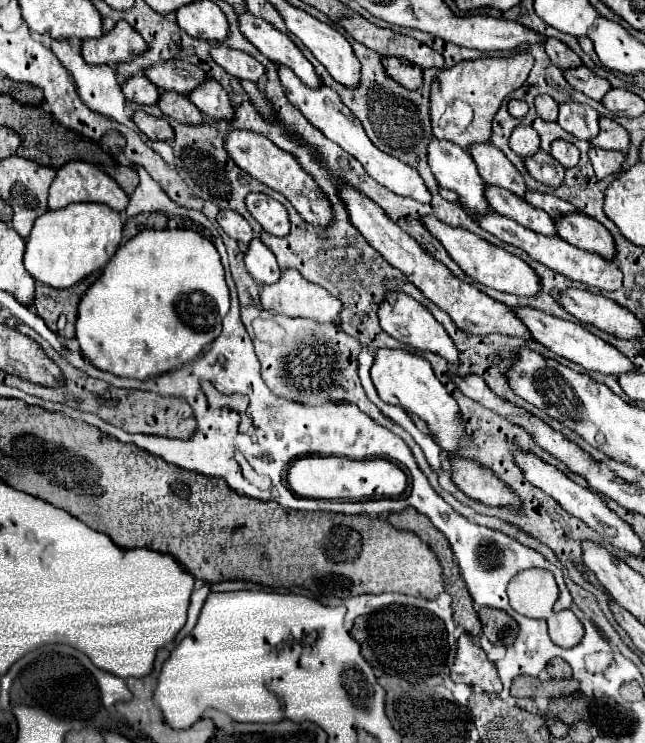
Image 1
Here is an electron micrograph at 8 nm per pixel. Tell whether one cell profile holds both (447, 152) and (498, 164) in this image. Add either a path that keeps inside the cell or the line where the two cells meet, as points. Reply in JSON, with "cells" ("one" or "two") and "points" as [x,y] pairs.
{"cells":"two","points":[[469,150],[470,155],[472,156],[472,159],[474,160],[476,167],[478,168],[478,173],[480,173],[482,179],[486,182],[487,186]]}

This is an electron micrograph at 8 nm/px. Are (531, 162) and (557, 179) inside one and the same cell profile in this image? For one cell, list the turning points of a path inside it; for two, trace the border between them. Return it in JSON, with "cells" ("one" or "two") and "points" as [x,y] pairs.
{"cells":"one","points":[[541,178]]}

